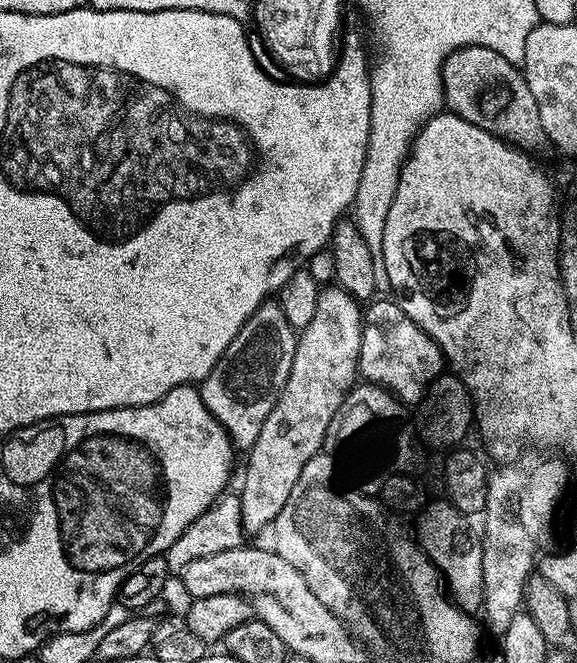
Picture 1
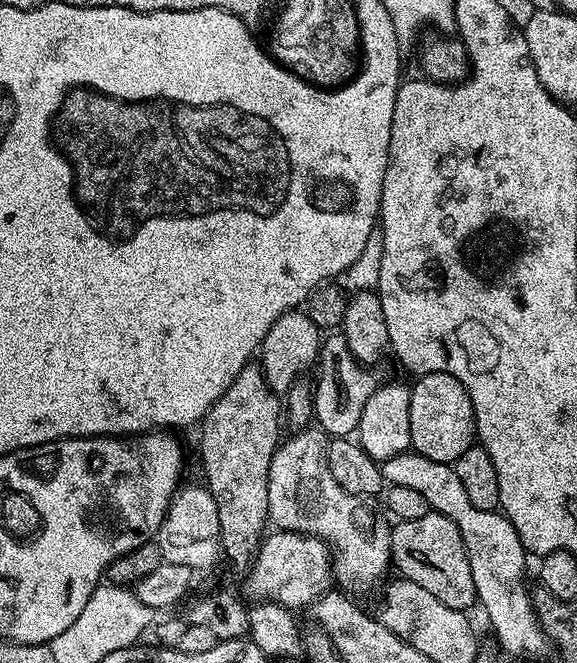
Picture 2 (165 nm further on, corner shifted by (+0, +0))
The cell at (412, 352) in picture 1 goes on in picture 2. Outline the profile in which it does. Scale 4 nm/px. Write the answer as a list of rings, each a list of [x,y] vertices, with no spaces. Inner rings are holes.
[[[336,330],[323,337],[320,345],[318,363],[315,365],[316,380],[312,394],[312,414],[315,423],[332,438],[348,438],[357,431],[362,418],[362,406],[374,394],[378,387],[378,379],[371,367],[365,366],[350,354],[350,346],[346,346],[344,333]]]

